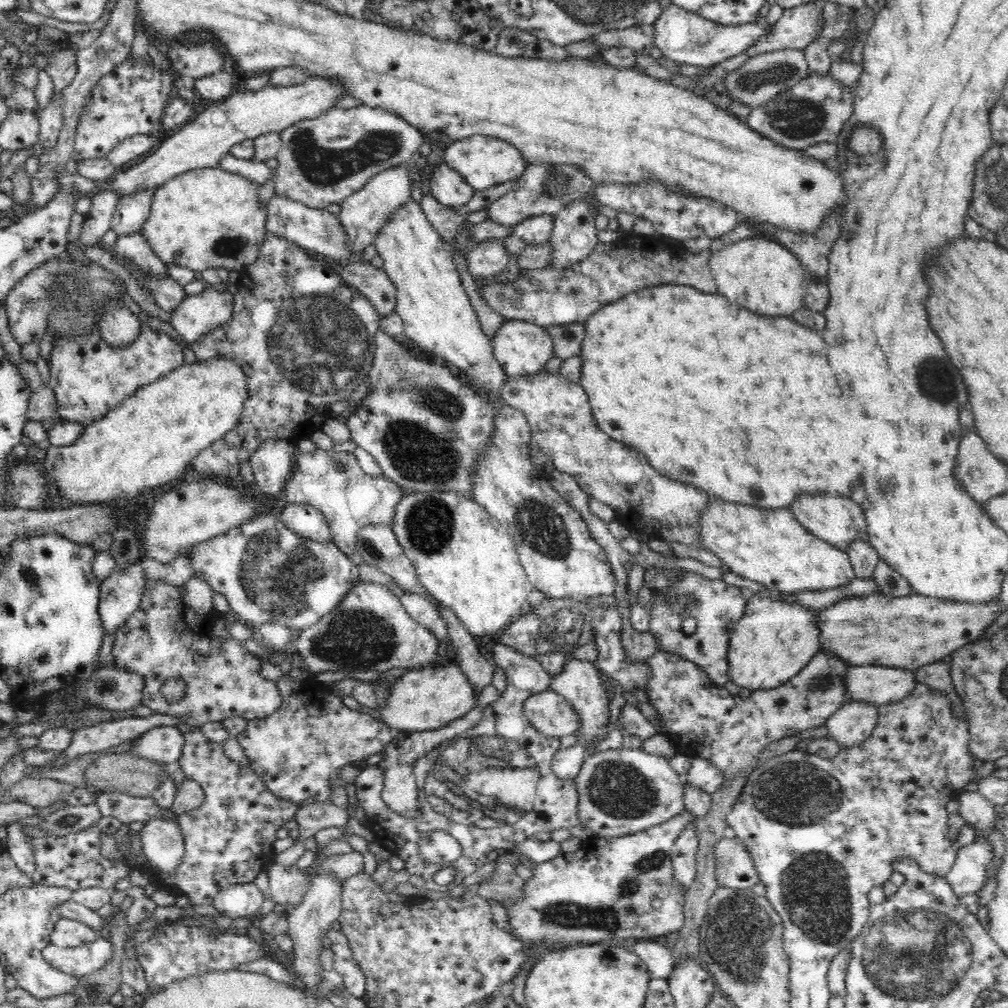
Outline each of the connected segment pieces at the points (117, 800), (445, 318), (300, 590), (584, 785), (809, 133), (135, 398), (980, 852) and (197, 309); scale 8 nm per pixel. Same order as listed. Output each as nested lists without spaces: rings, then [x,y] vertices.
[[[104,791],[98,793],[96,803],[102,817],[118,818],[123,825],[132,821],[145,822],[156,815],[166,816],[165,809],[155,803],[152,795],[132,796],[122,792]]]
[[[410,198],[394,208],[376,233],[373,240],[378,256],[382,258],[382,269],[396,291],[396,306],[394,312],[403,320],[403,339],[417,351],[434,356],[442,365],[453,364],[462,370],[464,377],[471,381],[470,386],[481,392],[494,392],[500,399],[499,388],[507,378],[500,363],[493,353],[493,345],[489,338],[479,329],[480,325],[470,299],[460,281],[460,273],[455,266],[453,256],[446,250],[445,242],[438,231],[425,216],[422,205]]]
[[[266,513],[240,523],[210,540],[194,544],[187,549],[186,556],[192,561],[195,575],[210,586],[213,594],[224,595],[230,610],[252,630],[270,622],[292,630],[302,630],[334,612],[354,586],[362,582],[357,559],[346,555],[334,541],[324,544],[300,536],[286,528],[276,516]]]
[[[620,747],[589,754],[574,782],[579,794],[580,824],[592,830],[594,836],[602,838],[626,836],[646,830],[666,822],[685,809],[683,776],[670,766],[668,758],[648,754],[643,749]]]
[[[830,74],[826,77],[808,76],[802,83],[796,84],[774,100],[770,100],[764,106],[753,108],[749,115],[742,118],[746,126],[754,132],[758,132],[764,138],[773,140],[778,146],[799,151],[806,150],[809,146],[821,142],[834,142],[843,127],[843,124],[851,117],[853,111],[852,88],[840,86]]]
[[[230,360],[184,362],[169,375],[140,387],[105,416],[89,423],[74,444],[50,446],[46,450],[46,458],[40,463],[48,480],[47,486],[54,486],[56,496],[68,502],[109,504],[131,501],[144,489],[174,482],[188,470],[202,450],[209,448],[215,440],[222,439],[238,424],[245,398],[245,376],[237,364]]]
[[[980,838],[958,851],[955,863],[945,876],[957,898],[977,893],[983,887],[992,856],[990,842]]]
[[[206,287],[199,295],[188,295],[185,300],[185,305],[176,308],[171,314],[169,323],[189,344],[197,343],[204,335],[228,324],[232,318],[233,294],[229,291],[219,292]]]

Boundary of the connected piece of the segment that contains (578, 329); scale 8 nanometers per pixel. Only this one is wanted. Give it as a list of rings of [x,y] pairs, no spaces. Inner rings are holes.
[[[578,321],[568,324],[551,324],[545,326],[550,333],[554,344],[554,356],[567,359],[580,355],[584,338],[586,338],[586,325]]]

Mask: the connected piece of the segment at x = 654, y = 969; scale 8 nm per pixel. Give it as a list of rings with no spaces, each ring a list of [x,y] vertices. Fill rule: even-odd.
[[[642,939],[632,941],[631,949],[646,964],[653,978],[669,980],[672,975],[672,964],[674,964],[669,948],[658,944],[653,939]]]

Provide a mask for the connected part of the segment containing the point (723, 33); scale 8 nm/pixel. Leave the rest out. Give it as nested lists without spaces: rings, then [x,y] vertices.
[[[670,4],[664,8],[652,27],[651,47],[658,48],[662,52],[662,61],[710,68],[735,54],[745,51],[767,31],[769,25],[754,22],[738,26],[722,26]]]

